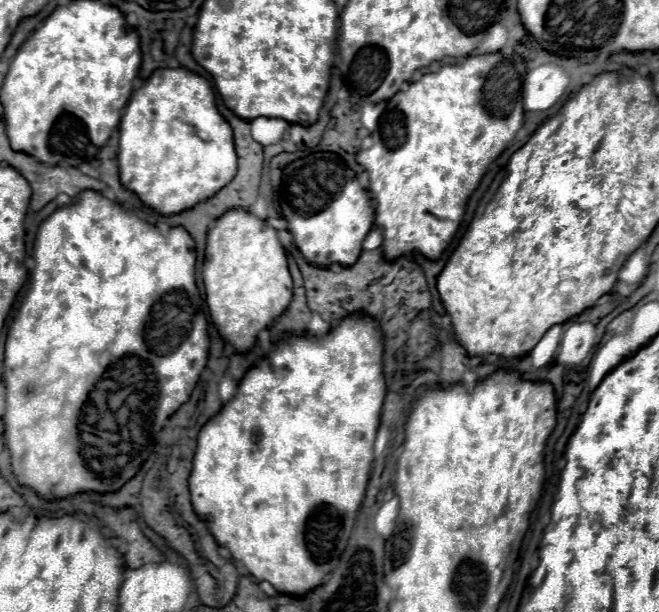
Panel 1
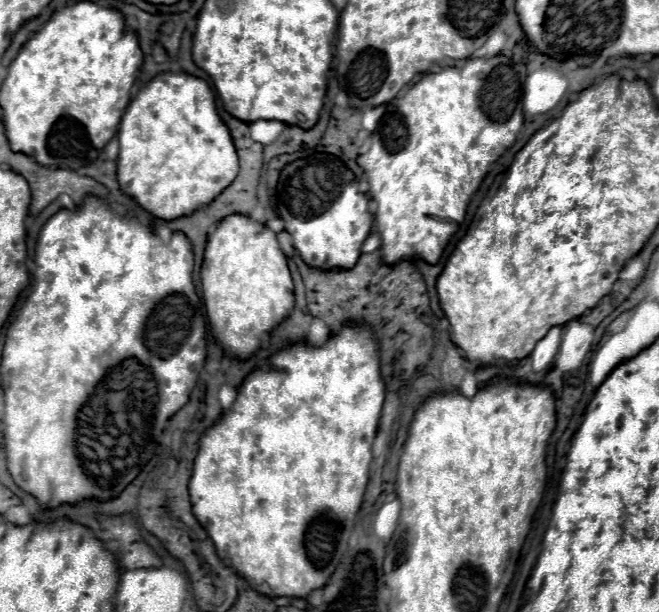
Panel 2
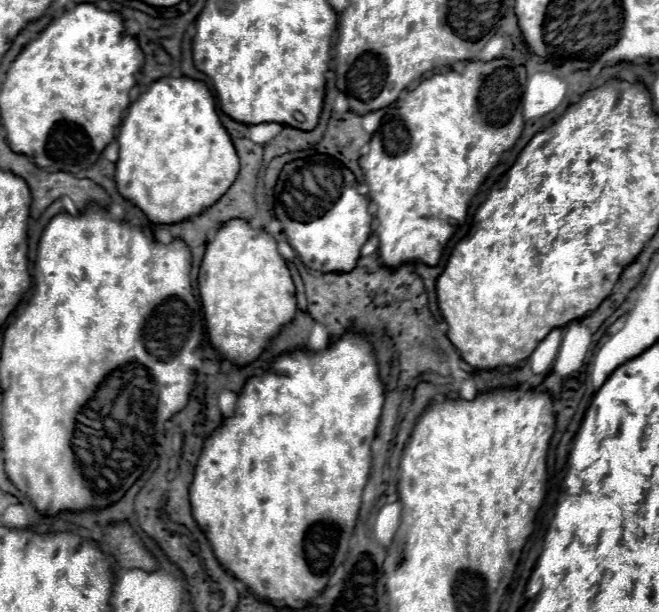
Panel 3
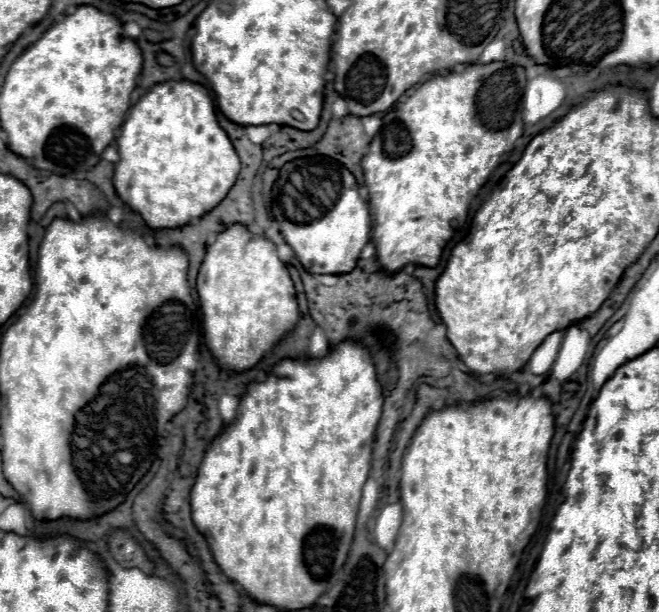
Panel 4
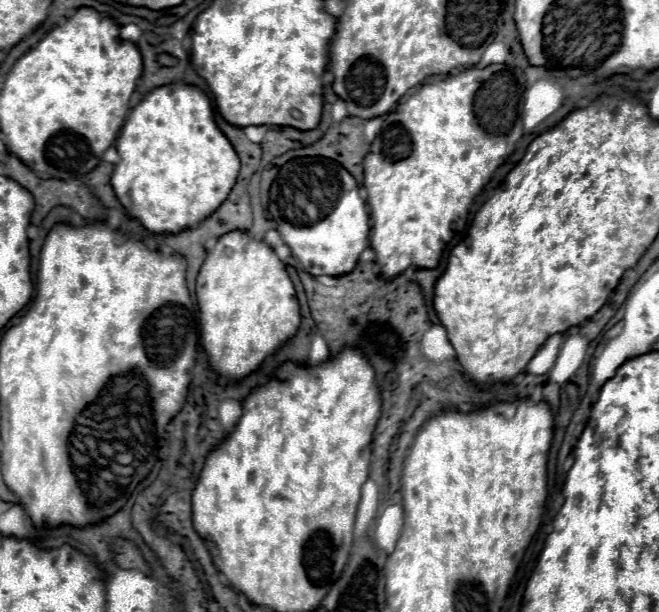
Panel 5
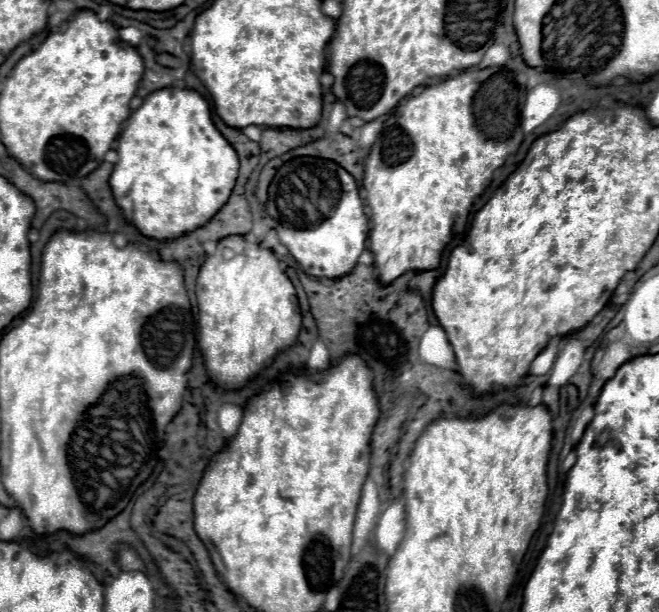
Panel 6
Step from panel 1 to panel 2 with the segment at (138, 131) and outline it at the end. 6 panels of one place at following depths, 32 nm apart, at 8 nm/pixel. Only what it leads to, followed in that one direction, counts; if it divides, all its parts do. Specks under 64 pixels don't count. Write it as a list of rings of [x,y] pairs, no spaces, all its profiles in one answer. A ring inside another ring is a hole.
[[[160,74],[156,76],[144,90],[140,90],[136,94],[136,98],[128,104],[124,116],[122,116],[122,122],[118,126],[118,142],[120,142],[120,154],[118,154],[118,160],[116,160],[116,180],[118,180],[118,186],[124,194],[128,194],[130,198],[134,198],[150,216],[158,218],[158,220],[176,220],[176,218],[182,218],[182,216],[188,216],[188,214],[194,214],[198,208],[210,204],[220,192],[224,192],[224,188],[228,188],[228,184],[232,184],[232,180],[236,178],[236,172],[238,172],[238,156],[236,156],[236,148],[232,144],[232,136],[226,128],[226,124],[220,120],[218,116],[218,110],[216,110],[216,102],[214,102],[214,94],[210,90],[210,86],[206,84],[206,80],[200,80],[200,78],[194,78],[190,74]]]

